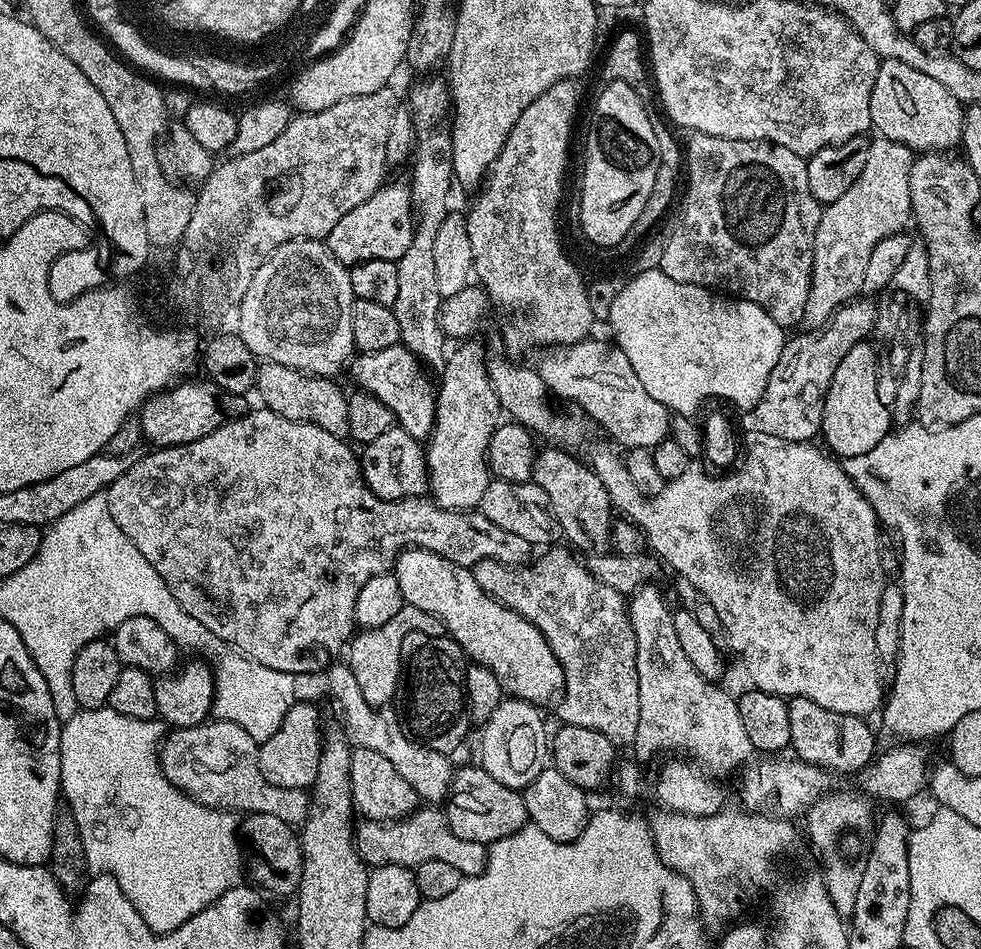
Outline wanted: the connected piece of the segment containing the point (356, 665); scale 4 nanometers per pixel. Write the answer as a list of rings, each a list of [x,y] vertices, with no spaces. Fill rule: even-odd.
[[[402,606],[390,622],[381,628],[366,628],[353,635],[347,645],[346,663],[362,690],[362,698],[373,706],[388,706],[395,701],[396,690],[400,687],[400,655],[402,654],[402,638],[411,632],[421,632],[431,636],[445,635],[446,629],[440,617],[432,616],[421,608]],[[361,635],[361,636],[360,636]]]

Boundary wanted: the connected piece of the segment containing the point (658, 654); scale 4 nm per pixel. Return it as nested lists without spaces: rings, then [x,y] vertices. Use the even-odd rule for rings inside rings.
[[[655,583],[645,584],[631,593],[628,600],[628,617],[630,626],[634,626],[638,662],[635,759],[648,760],[659,752],[672,752],[668,754],[683,754],[709,773],[739,769],[753,759],[754,749],[742,726],[742,714],[738,714],[737,697],[723,692],[719,683],[702,678],[702,674],[694,670],[690,658],[686,658],[678,643],[673,609],[668,608],[656,587]]]

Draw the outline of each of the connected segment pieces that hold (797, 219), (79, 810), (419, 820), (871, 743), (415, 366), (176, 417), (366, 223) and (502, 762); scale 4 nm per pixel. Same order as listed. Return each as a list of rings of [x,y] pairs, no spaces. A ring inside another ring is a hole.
[[[692,134],[686,140],[686,168],[688,164],[688,193],[684,196],[684,210],[680,216],[680,225],[672,232],[672,237],[664,244],[664,249],[660,252],[660,261],[658,267],[660,271],[666,274],[666,278],[674,278],[674,282],[686,282],[687,284],[697,284],[703,288],[711,288],[719,290],[721,293],[727,294],[733,298],[742,300],[749,300],[758,306],[762,306],[762,310],[766,310],[766,314],[770,314],[770,318],[774,318],[774,322],[778,322],[778,326],[785,330],[791,330],[797,323],[798,325],[804,319],[804,311],[806,310],[806,298],[810,294],[810,282],[812,281],[812,255],[814,254],[814,234],[818,234],[818,222],[820,221],[820,214],[822,205],[816,201],[814,194],[810,194],[810,182],[806,179],[806,170],[808,169],[807,159],[798,154],[794,154],[794,150],[786,150],[786,146],[778,146],[772,144],[768,140],[731,140],[730,138],[718,138],[717,136],[701,136],[699,134]]]
[[[107,706],[102,708],[81,708],[74,718],[63,721],[60,729],[60,790],[67,807],[72,809],[72,817],[82,838],[82,846],[86,850],[86,862],[89,869],[96,874],[112,876],[122,886],[122,894],[130,898],[134,910],[142,914],[142,922],[152,932],[173,932],[182,926],[194,914],[206,910],[227,888],[235,888],[241,883],[242,860],[240,864],[240,848],[242,852],[242,824],[235,811],[221,811],[219,808],[208,808],[192,799],[188,793],[180,791],[164,776],[160,767],[161,741],[166,736],[166,728],[159,719],[139,720],[126,718],[126,714],[118,714],[118,710]]]
[[[420,806],[416,811],[403,816],[401,820],[364,820],[355,829],[356,849],[369,866],[378,864],[397,864],[413,870],[422,862],[430,862],[430,858],[447,862],[455,866],[461,874],[477,876],[488,864],[488,848],[478,842],[466,842],[466,838],[458,838],[454,830],[450,830],[447,815],[436,806]]]
[[[794,696],[788,700],[790,710],[790,748],[799,759],[829,773],[856,772],[867,769],[877,755],[876,736],[867,719],[826,710],[810,698]]]
[[[398,343],[386,346],[386,350],[361,352],[351,361],[350,372],[356,379],[355,387],[368,392],[378,402],[382,402],[392,411],[393,421],[406,430],[416,440],[424,442],[432,435],[436,421],[436,391],[424,381],[425,369],[421,367],[410,349]],[[424,371],[424,372],[423,372]]]
[[[188,378],[173,384],[171,388],[149,398],[139,409],[141,434],[145,441],[152,443],[153,449],[173,448],[189,444],[198,438],[206,438],[206,434],[218,430],[218,426],[222,426],[226,421],[244,415],[244,396],[235,396],[222,390],[213,380],[196,379]]]
[[[385,182],[362,206],[354,206],[350,214],[344,215],[330,230],[326,241],[330,254],[345,266],[370,262],[371,260],[400,260],[410,247],[414,213],[412,189],[407,183]]]
[[[508,696],[480,728],[479,765],[492,778],[516,791],[527,788],[548,762],[550,740],[539,712],[535,705]]]

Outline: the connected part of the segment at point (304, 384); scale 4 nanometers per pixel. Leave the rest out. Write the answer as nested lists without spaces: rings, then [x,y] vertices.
[[[264,362],[257,367],[254,392],[255,395],[260,395],[259,403],[274,414],[282,414],[282,418],[290,418],[294,422],[322,426],[322,430],[330,430],[330,434],[344,438],[348,436],[348,396],[336,383],[335,379],[326,376],[309,376],[290,366]]]

